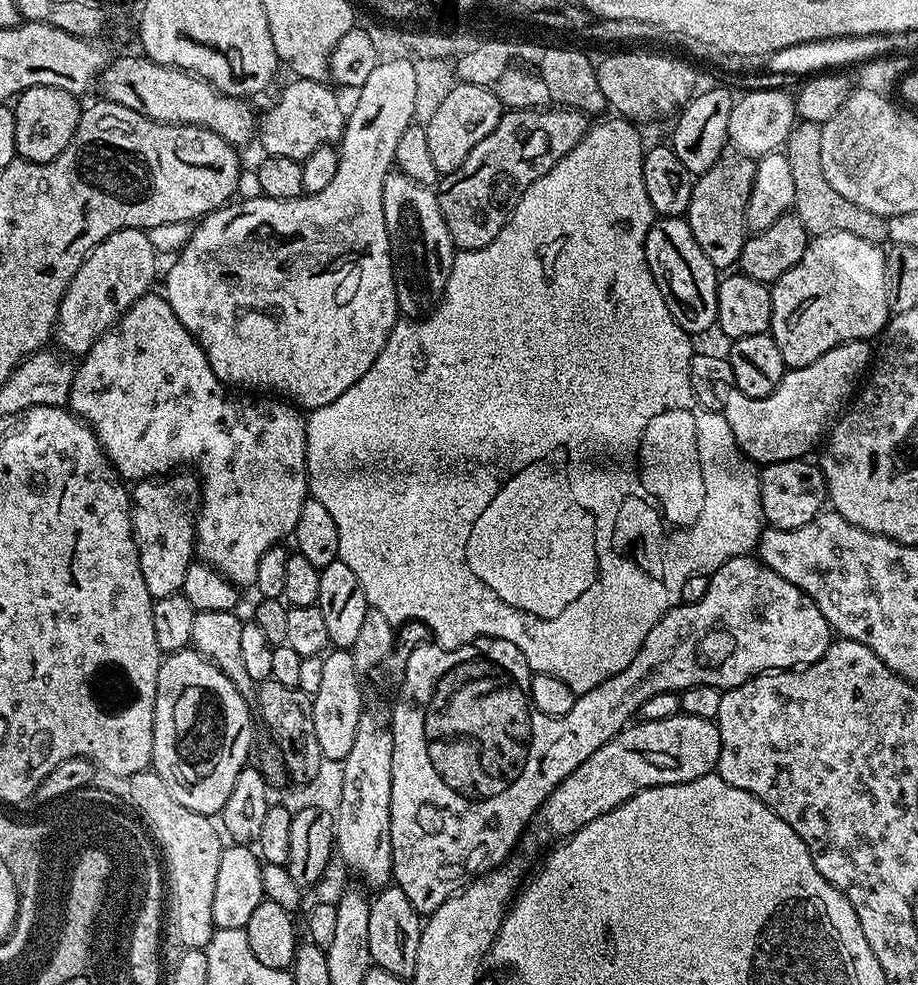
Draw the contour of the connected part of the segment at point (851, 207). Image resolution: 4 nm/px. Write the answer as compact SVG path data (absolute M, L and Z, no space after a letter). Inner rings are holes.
M800 120L786 143L786 155L790 162L790 170L794 173L796 190L794 214L802 218L802 226L806 226L809 237L841 232L854 234L854 238L866 238L866 242L871 244L887 245L887 219L850 202L850 198L842 198L842 194L838 194L838 190L834 190L834 186L826 182L826 174L822 172L822 132L821 125L809 120Z

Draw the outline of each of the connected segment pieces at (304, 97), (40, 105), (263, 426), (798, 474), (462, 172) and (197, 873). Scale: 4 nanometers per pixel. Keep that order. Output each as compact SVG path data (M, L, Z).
M289 79L289 84L280 92L268 113L258 120L258 144L269 156L294 158L304 161L320 144L335 145L344 135L345 109L340 109L340 100L331 92L327 83L319 80Z
M34 86L15 97L14 142L17 157L28 160L31 164L45 164L58 158L58 154L62 154L62 150L70 146L70 138L74 138L74 130L78 130L82 111L80 103L74 93L54 86Z
M149 294L138 298L138 302L134 302L134 306L127 308L120 319L111 328L104 331L102 338L98 338L98 342L94 342L94 346L90 346L90 350L75 365L72 389L67 402L67 407L75 416L79 416L85 424L92 426L92 431L100 439L101 448L108 455L111 464L116 467L116 472L121 480L125 482L151 480L177 466L194 466L202 481L200 512L196 516L196 556L203 563L217 568L229 582L237 586L255 585L258 578L258 561L262 559L262 554L266 554L266 550L277 547L283 541L280 540L283 536L291 537L295 533L298 514L302 514L302 506L310 496L308 491L308 451L306 450L306 430L304 429L306 420L301 409L280 398L260 398L264 400L255 400L255 398L257 397L252 394L233 394L229 391L215 376L198 341L189 334L186 326L182 326L182 322L171 310L170 302L165 300L163 295Z
M801 458L774 462L760 468L760 514L767 527L794 530L798 526L806 526L806 522L825 511L828 487L824 470L819 463L811 464L810 461Z
M553 106L547 110L538 108L518 108L505 111L500 117L498 126L470 150L466 162L458 166L458 170L447 177L444 189L439 189L440 209L442 218L448 227L448 233L453 245L457 249L481 248L486 246L506 226L506 222L512 217L512 211L518 206L522 194L542 174L546 174L574 146L578 146L581 138L588 133L590 120L585 113L579 112L577 108L562 108Z
M145 770L127 777L128 800L140 811L139 819L158 845L166 869L166 924L181 949L207 949L217 926L214 922L214 882L218 879L218 858L225 845L213 817L186 810L158 774Z

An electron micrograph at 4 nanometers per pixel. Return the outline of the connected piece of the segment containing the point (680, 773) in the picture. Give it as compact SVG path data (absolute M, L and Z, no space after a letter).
M679 715L670 718L662 718L658 722L640 720L633 722L619 732L606 746L598 746L578 770L571 774L555 788L546 798L546 802L534 817L534 829L536 836L544 840L547 836L560 836L556 838L567 838L573 836L586 822L594 822L602 814L622 806L634 794L638 794L647 788L654 786L670 786L682 782L694 782L694 778L702 778L715 773L718 754L720 753L720 732L715 723L706 718L694 718L693 716Z

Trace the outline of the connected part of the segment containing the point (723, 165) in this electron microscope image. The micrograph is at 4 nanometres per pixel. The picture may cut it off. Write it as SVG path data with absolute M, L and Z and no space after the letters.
M725 154L710 170L699 173L692 186L686 219L694 230L694 242L702 246L702 254L710 258L717 270L732 270L739 265L746 239L746 208L754 186L756 160L741 154Z

